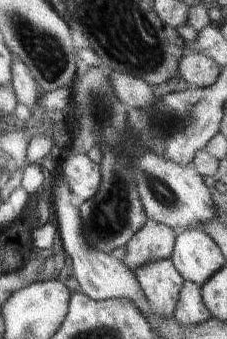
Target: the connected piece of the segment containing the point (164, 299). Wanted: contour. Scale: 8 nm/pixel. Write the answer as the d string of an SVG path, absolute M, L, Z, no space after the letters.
M171 259L150 261L138 267L133 275L150 303L150 309L162 320L173 319L180 289L184 285L182 275L176 271Z

